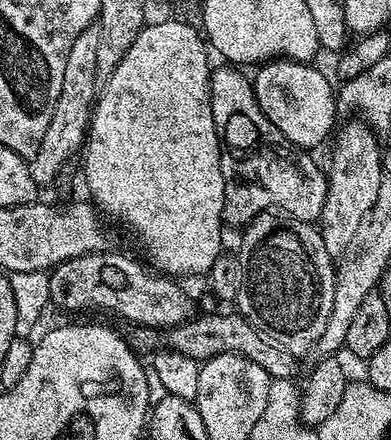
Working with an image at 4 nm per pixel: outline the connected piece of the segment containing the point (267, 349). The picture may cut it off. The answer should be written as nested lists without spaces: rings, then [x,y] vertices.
[[[216,310],[210,314],[196,315],[194,320],[186,320],[184,324],[166,329],[165,336],[167,336],[166,347],[170,351],[180,352],[200,362],[232,352],[234,356],[244,356],[247,360],[257,362],[257,366],[261,366],[271,380],[290,380],[295,376],[296,359],[292,352],[285,350],[278,339],[259,331],[253,326],[253,322],[249,322],[235,310],[231,312]]]

